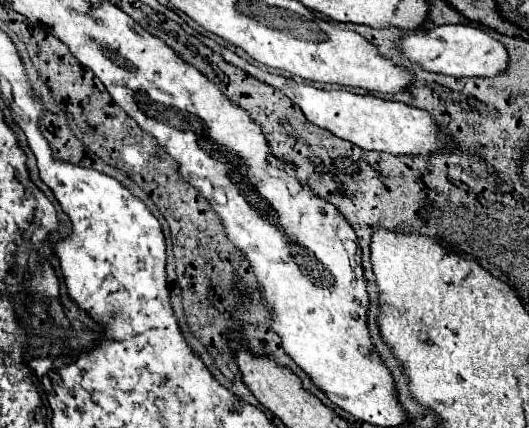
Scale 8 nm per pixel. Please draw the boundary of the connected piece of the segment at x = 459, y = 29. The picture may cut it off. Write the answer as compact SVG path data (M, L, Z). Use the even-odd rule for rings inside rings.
M442 25L432 31L410 31L404 33L398 49L406 59L420 63L426 71L454 77L496 77L502 75L510 63L506 47L486 31L472 25Z

